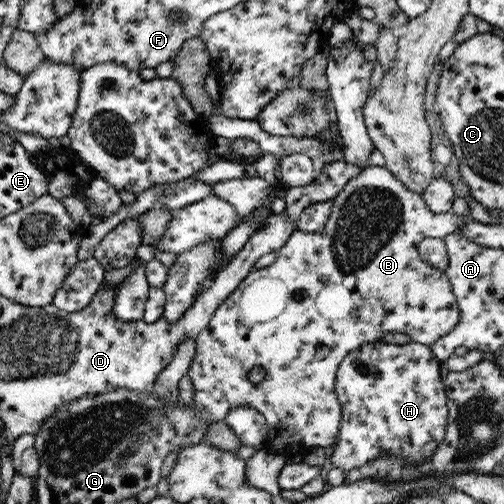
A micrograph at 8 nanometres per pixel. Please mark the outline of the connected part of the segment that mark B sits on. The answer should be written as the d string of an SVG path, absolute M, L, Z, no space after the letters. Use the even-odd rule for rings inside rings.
M366 166L361 169L357 176L353 176L351 180L348 180L343 185L343 189L330 202L331 212L329 218L327 218L325 226L318 233L291 233L279 251L275 252L276 257L272 264L261 269L249 271L248 276L245 276L237 284L233 292L230 292L229 296L226 296L225 300L222 300L221 304L217 305L211 318L207 321L205 330L201 330L195 335L195 353L193 353L193 359L191 359L189 367L187 367L187 376L191 378L191 384L194 386L191 411L195 416L201 414L205 422L212 423L223 420L225 414L231 408L237 408L237 406L253 408L265 418L266 435L258 446L270 454L280 455L285 458L304 454L311 447L333 447L333 444L337 442L339 422L341 422L341 407L334 393L335 373L342 358L348 352L362 344L380 342L381 336L385 332L400 332L409 336L413 342L429 346L440 336L449 332L449 329L452 329L453 325L455 325L455 321L459 319L458 306L444 271L440 271L421 261L416 246L419 244L419 240L423 240L423 238L441 239L447 234L459 232L459 227L465 221L473 221L472 218L467 219L467 217L457 216L451 210L441 214L431 212L421 195L407 190L391 172L381 166ZM253 366L261 366L265 371L265 376L257 384L252 384L247 379L247 372Z

